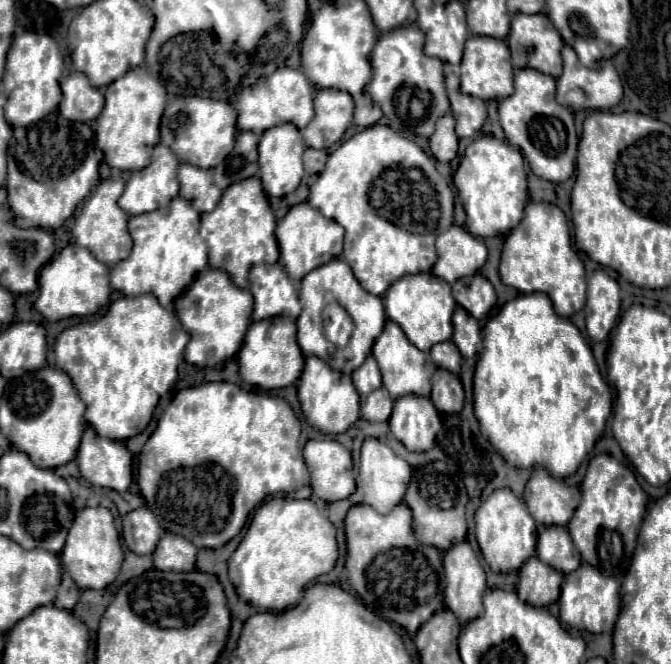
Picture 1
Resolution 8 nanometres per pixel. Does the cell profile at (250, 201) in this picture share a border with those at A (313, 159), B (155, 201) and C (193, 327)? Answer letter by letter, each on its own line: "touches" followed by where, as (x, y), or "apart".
A: apart
B: apart
C: touches (228, 276)

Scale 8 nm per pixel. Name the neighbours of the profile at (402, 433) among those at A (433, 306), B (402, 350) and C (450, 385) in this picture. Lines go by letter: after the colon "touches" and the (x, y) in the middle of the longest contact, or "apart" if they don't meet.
A: apart
B: touches (413, 394)
C: touches (434, 404)

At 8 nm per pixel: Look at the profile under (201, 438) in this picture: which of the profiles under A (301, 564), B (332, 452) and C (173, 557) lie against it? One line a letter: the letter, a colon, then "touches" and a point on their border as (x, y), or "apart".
A: touches (269, 497)
B: touches (305, 465)
C: touches (184, 538)

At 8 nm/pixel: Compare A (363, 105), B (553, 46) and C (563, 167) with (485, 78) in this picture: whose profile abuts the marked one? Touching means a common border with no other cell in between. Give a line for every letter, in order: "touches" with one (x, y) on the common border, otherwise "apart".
A: apart
B: touches (509, 54)
C: touches (513, 87)

